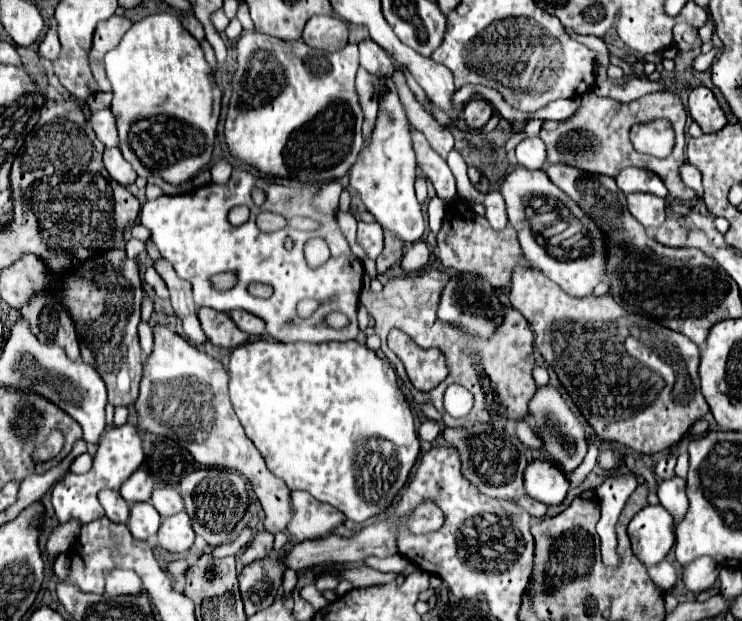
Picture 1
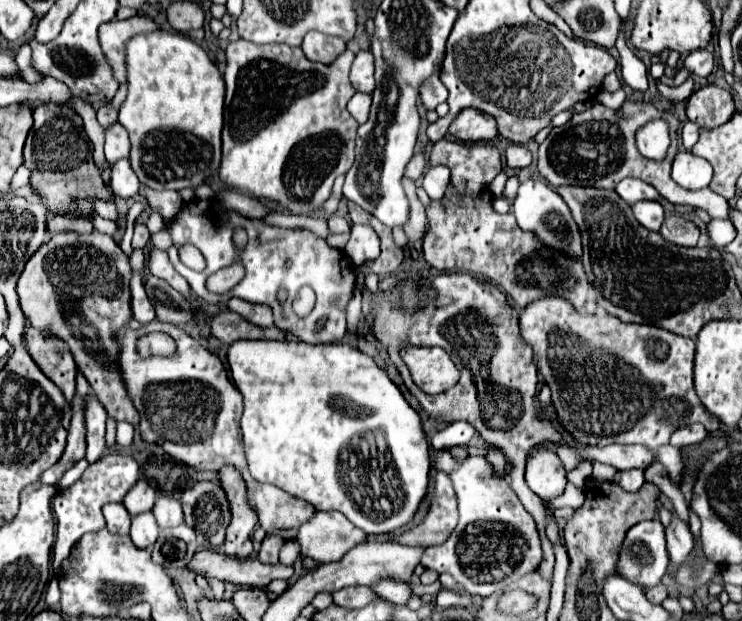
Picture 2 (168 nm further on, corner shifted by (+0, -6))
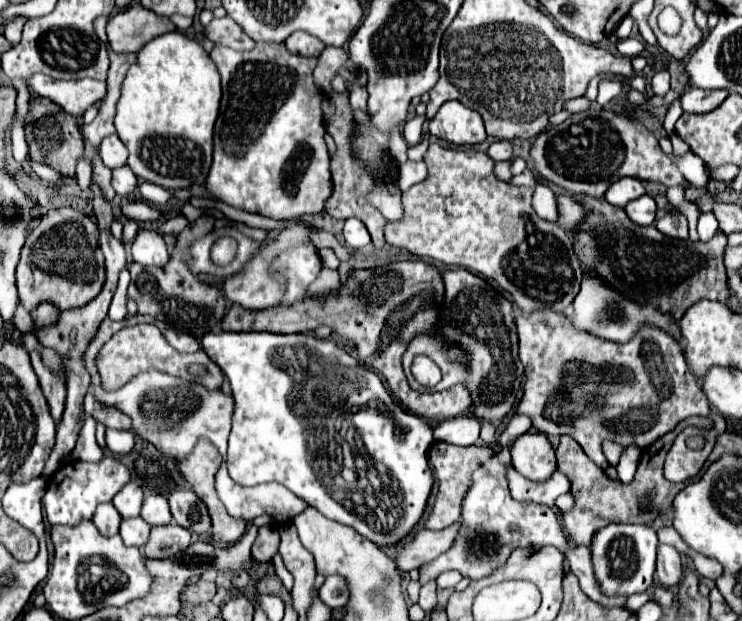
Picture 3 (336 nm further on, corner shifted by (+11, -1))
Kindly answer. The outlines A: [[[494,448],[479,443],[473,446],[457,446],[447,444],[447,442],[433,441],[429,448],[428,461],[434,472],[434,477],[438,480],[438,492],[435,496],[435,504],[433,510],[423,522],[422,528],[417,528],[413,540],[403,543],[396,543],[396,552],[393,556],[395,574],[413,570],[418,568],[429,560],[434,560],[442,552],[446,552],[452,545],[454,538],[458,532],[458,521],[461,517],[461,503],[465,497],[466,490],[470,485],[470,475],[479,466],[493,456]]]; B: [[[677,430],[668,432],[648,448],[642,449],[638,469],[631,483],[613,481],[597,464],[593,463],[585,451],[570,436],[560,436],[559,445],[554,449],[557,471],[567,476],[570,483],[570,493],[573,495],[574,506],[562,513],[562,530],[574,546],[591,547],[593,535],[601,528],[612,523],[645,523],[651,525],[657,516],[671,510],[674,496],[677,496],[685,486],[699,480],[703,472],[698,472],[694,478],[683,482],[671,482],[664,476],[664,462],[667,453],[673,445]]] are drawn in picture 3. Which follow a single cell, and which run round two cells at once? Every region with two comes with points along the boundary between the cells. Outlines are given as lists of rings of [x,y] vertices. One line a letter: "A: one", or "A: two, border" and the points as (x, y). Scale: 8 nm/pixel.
A: two, border (457, 523), (448, 525), (440, 530), (421, 528)
B: one

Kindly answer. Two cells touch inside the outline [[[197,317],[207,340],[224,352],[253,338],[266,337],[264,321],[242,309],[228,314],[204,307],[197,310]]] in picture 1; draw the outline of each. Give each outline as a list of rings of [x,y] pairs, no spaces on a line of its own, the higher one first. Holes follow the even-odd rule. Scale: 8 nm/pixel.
[[[204,307],[197,310],[197,317],[207,340],[224,352],[229,352],[252,339],[237,329],[228,313]]]
[[[235,309],[229,315],[232,322],[236,324],[237,329],[249,335],[250,338],[266,337],[266,328],[262,319],[242,309]]]

